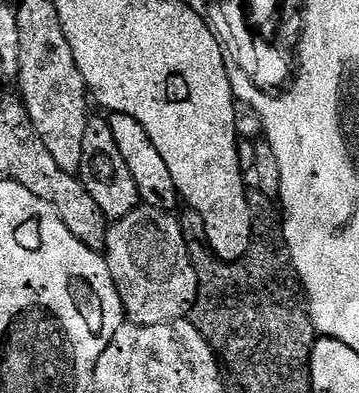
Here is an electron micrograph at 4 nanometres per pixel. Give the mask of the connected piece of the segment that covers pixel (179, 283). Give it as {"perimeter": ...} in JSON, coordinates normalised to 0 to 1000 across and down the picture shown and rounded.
{"perimeter":[[[384,524],[365,545],[354,545],[340,560],[323,562],[323,567],[306,578],[304,593],[292,598],[287,641],[292,664],[304,669],[309,707],[320,718],[320,738],[331,738],[331,758],[348,781],[348,802],[368,822],[396,824],[398,830],[443,830],[446,824],[474,824],[479,814],[518,812],[518,807],[535,796],[538,774],[549,766],[549,692],[538,682],[535,656],[526,654],[526,621],[515,611],[515,598],[504,583],[501,557],[496,557],[485,542]]]}

